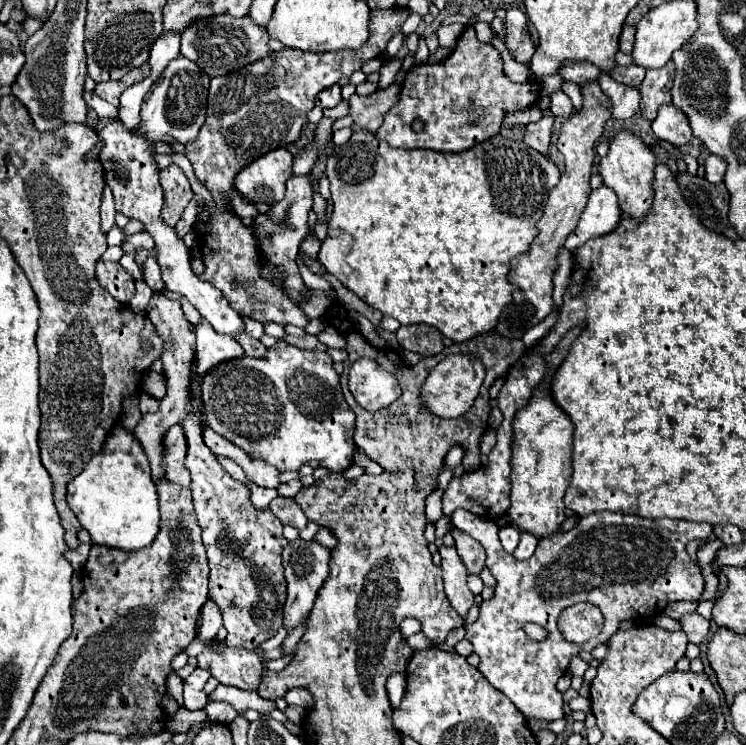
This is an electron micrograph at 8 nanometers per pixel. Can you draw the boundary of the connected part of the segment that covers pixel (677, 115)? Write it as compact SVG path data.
M662 104L658 116L652 122L652 130L658 138L664 138L670 144L688 144L692 130L684 112L676 110L674 104Z

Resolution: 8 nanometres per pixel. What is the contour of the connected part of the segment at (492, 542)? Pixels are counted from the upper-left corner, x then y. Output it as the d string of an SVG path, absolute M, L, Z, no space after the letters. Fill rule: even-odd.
M456 510L452 514L452 524L484 546L486 556L488 556L486 566L498 582L494 590L494 598L488 602L482 602L478 620L466 626L466 638L472 642L474 652L480 656L478 670L496 690L500 690L512 700L512 704L524 714L526 720L552 722L552 720L564 718L562 694L556 690L556 682L568 670L570 658L574 654L578 654L580 650L590 652L594 646L606 642L618 630L622 620L654 618L662 614L670 602L678 602L678 600L698 602L704 590L702 574L698 566L692 564L690 556L686 554L688 540L694 540L694 538L706 540L712 534L712 526L704 522L684 522L684 520L670 520L670 518L650 520L650 518L640 518L640 516L624 516L616 512L594 512L590 516L580 518L572 530L554 534L550 538L542 538L534 556L524 562L518 562L512 554L504 552L496 534L496 524L492 520L474 516L466 510ZM578 602L590 602L598 606L604 614L602 632L584 644L574 644L574 642L564 640L564 636L560 634L556 626L560 612ZM526 622L544 626L550 632L548 640L534 642L526 638L522 630Z

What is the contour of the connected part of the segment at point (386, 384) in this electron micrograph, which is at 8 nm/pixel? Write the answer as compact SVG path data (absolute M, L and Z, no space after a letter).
M360 358L350 368L350 392L362 408L376 412L400 396L400 386L394 374L386 372L378 362Z

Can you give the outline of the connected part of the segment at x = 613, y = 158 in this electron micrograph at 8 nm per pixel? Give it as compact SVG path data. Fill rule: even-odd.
M622 130L610 142L610 152L600 160L598 172L608 188L612 188L618 196L618 206L622 212L632 216L634 220L642 220L644 212L652 206L652 182L654 182L654 166L656 156L650 146L642 142L636 132Z

